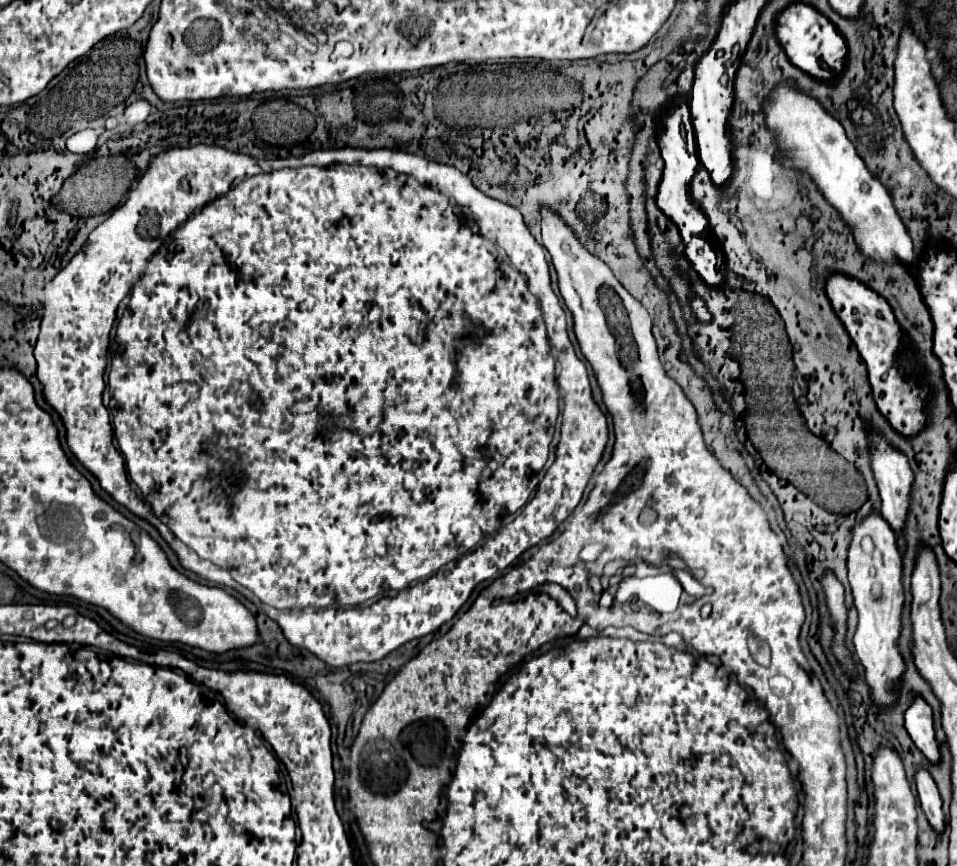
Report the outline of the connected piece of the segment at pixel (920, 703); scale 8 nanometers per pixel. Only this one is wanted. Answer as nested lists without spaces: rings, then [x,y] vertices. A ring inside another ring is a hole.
[[[915,697],[911,707],[905,713],[905,727],[915,743],[915,747],[925,755],[925,759],[933,765],[941,761],[939,745],[935,739],[935,727],[933,727],[933,713],[931,707],[921,699]]]

